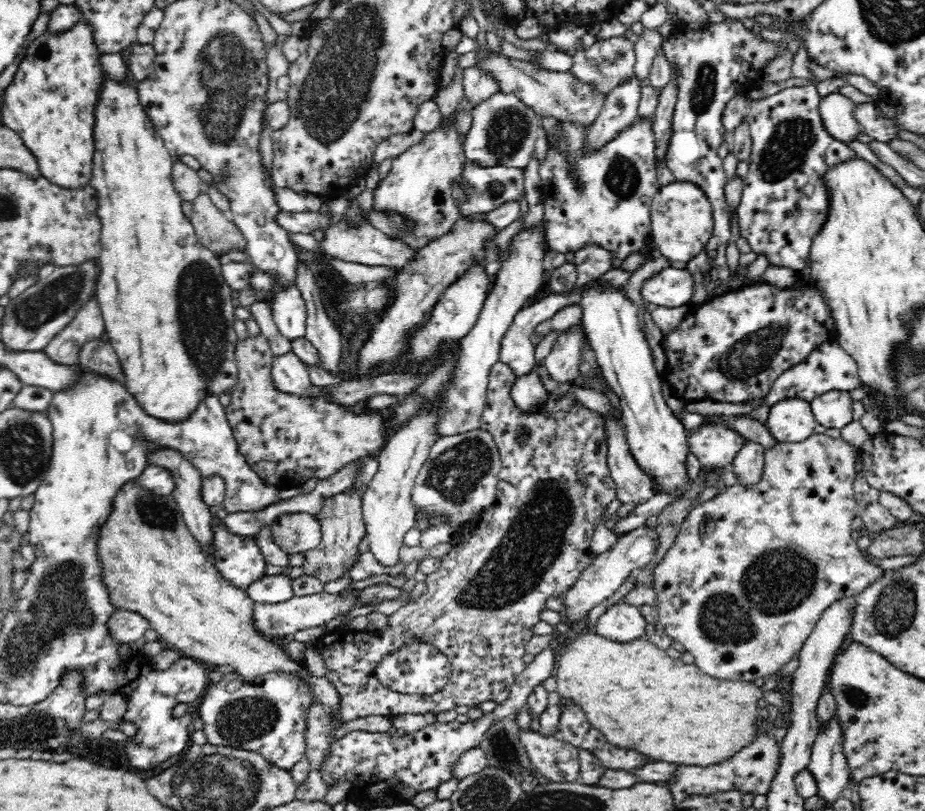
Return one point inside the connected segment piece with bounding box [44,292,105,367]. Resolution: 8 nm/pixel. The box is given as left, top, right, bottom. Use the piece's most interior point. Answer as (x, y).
(87, 324)

